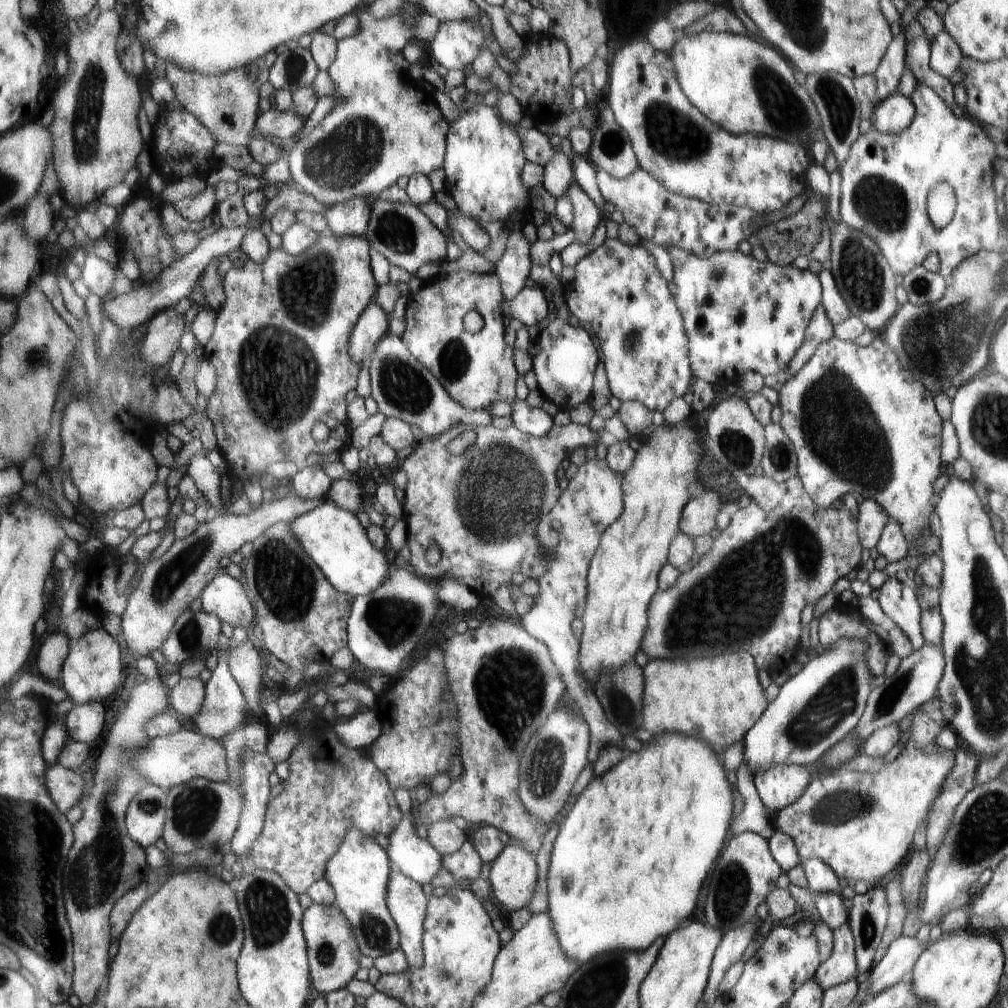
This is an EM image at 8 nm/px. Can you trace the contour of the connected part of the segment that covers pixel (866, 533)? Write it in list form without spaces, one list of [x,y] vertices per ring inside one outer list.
[[[865,499],[861,505],[861,517],[858,518],[858,535],[861,544],[867,550],[877,547],[882,526],[888,522],[888,515],[881,502]]]

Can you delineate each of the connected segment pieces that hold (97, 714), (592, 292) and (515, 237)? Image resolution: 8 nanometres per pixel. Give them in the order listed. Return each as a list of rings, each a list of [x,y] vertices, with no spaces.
[[[80,704],[68,714],[68,730],[73,741],[82,743],[98,740],[106,728],[106,706],[104,704]]]
[[[607,238],[592,253],[584,256],[578,264],[575,265],[576,276],[572,280],[572,290],[566,294],[565,305],[568,306],[572,319],[579,325],[584,326],[586,330],[594,332],[595,339],[598,342],[599,353],[603,354],[602,362],[606,372],[608,385],[612,396],[622,401],[637,401],[644,404],[652,412],[664,412],[664,408],[674,400],[674,398],[682,399],[686,394],[690,382],[692,382],[692,360],[688,358],[689,338],[688,332],[685,330],[684,316],[677,306],[675,298],[668,292],[668,284],[666,280],[660,276],[658,268],[656,268],[656,260],[652,258],[652,254],[640,245],[622,244],[620,240],[610,240]]]
[[[510,229],[508,244],[502,258],[494,266],[494,274],[501,282],[501,291],[506,300],[512,300],[522,288],[526,278],[530,277],[532,260],[530,244],[520,229]]]

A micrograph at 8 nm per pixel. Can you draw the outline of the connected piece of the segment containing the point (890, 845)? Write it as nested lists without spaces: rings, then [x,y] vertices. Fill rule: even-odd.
[[[918,710],[912,716],[910,738],[902,753],[894,762],[884,762],[877,773],[852,772],[843,770],[838,774],[820,774],[809,783],[808,789],[797,802],[786,806],[781,812],[772,813],[775,828],[782,828],[796,846],[799,860],[818,858],[832,870],[841,883],[866,882],[868,887],[885,883],[900,866],[906,862],[912,838],[922,822],[928,818],[928,812],[934,804],[934,798],[940,794],[942,784],[955,764],[955,753],[938,754],[934,740],[940,733],[942,723],[928,717],[926,712]]]

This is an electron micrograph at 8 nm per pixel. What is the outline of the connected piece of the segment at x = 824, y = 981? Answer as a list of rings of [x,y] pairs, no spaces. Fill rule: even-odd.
[[[848,921],[839,930],[833,931],[832,954],[826,961],[821,962],[821,967],[813,978],[818,980],[822,990],[848,982],[850,978],[859,977],[856,972],[855,941]]]

